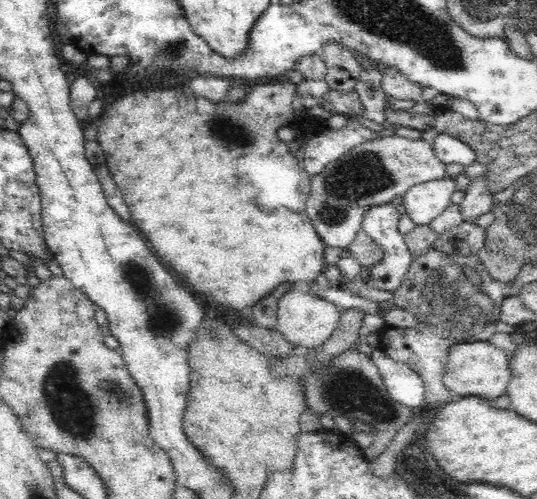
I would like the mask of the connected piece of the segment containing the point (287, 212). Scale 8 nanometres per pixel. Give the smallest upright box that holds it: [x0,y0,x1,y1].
[98,81,327,311]

